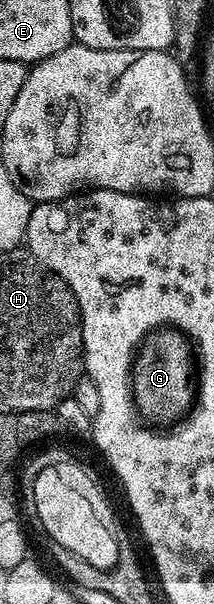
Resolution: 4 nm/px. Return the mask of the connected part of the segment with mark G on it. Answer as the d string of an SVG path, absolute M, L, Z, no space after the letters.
M160 329L151 336L150 342L139 352L139 354L137 354L132 365L132 397L136 400L137 411L139 411L141 416L152 425L172 425L177 421L183 420L185 416L191 412L194 406L194 347L190 342L189 336L175 329Z

